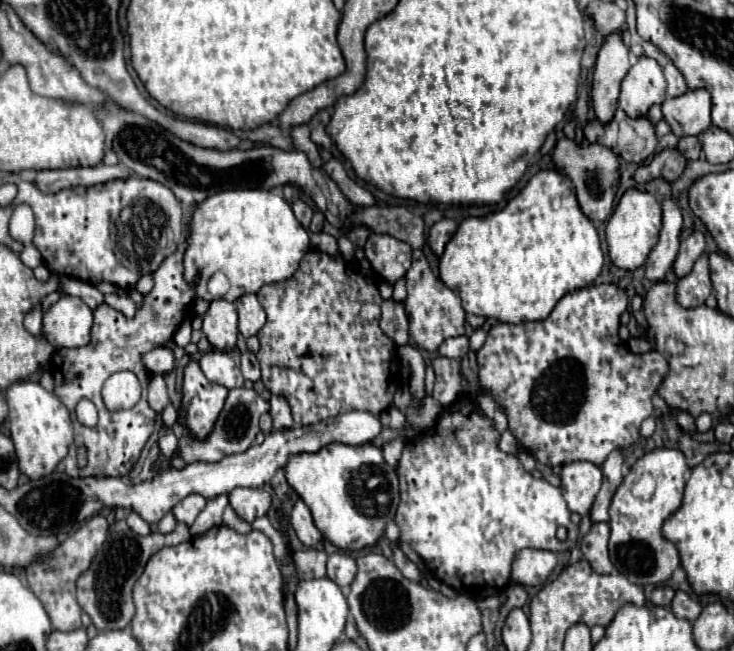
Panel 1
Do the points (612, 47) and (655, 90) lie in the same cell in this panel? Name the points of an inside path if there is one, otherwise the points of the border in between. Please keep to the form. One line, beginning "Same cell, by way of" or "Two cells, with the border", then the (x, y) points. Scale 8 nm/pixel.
Two cells, with the border (618, 106), (619, 95), (621, 92), (621, 81), (623, 81), (625, 75), (629, 72), (629, 69), (632, 67), (632, 63)

